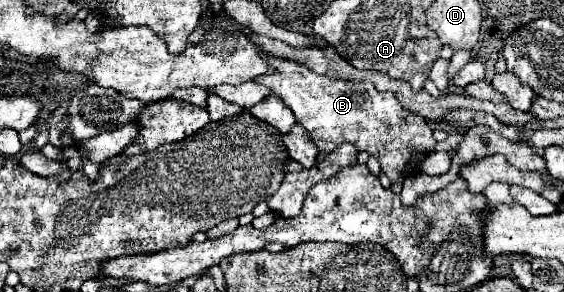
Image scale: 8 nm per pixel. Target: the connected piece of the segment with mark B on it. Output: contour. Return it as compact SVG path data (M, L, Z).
M264 58L276 68L276 72L256 78L256 82L272 88L272 92L284 100L284 104L294 112L298 124L312 134L318 150L332 152L340 144L350 142L358 150L366 150L368 154L376 156L382 172L392 182L402 182L410 172L418 170L418 166L412 166L412 154L420 156L418 160L422 160L434 152L436 140L430 124L418 114L406 110L396 100L394 92L378 92L370 82L348 82L320 76L308 70L304 64L284 58Z

